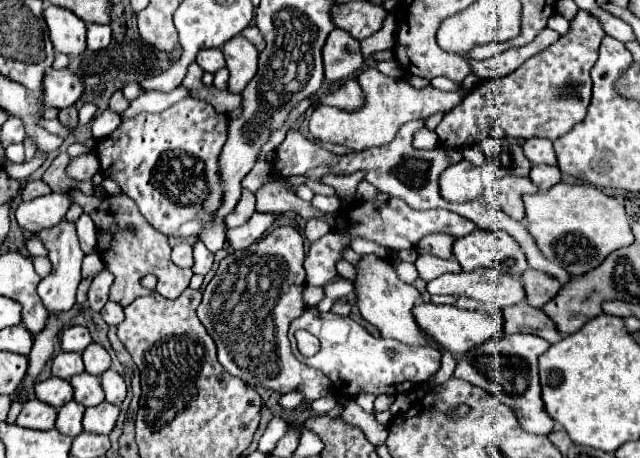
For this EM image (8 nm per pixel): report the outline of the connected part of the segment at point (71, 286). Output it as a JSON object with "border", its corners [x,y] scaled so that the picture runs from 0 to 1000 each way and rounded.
{"border":[[[102,478],[98,487],[92,487],[92,496],[61,504],[58,517],[77,544],[77,566],[83,574],[83,596],[77,605],[70,605],[58,627],[58,640],[67,657],[67,670],[73,675],[77,688],[108,679],[117,666],[117,635],[120,635],[120,622],[127,614],[127,570],[130,570],[130,548],[127,548],[123,526],[120,526],[117,491]]]}

